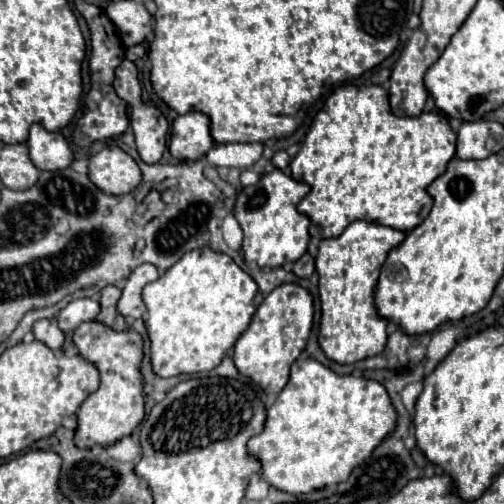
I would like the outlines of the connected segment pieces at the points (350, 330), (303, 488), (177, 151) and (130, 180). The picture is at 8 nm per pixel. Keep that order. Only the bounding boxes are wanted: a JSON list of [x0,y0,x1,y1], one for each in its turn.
[[316,220,404,364],[248,358,398,494],[168,112,214,162],[88,146,140,194]]

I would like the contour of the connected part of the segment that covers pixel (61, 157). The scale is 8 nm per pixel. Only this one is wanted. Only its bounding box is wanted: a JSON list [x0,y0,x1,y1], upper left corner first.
[26,124,72,170]

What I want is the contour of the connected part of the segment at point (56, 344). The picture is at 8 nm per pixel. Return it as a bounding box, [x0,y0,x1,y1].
[34,318,64,350]

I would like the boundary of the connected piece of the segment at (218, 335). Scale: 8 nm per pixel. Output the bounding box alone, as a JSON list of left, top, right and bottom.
[144,248,258,376]

